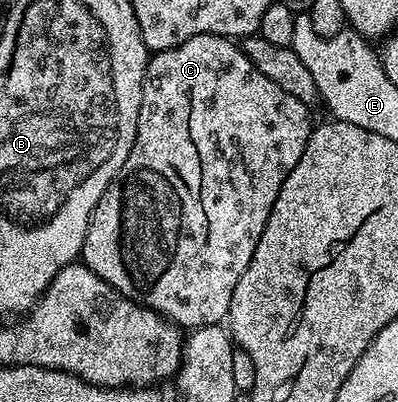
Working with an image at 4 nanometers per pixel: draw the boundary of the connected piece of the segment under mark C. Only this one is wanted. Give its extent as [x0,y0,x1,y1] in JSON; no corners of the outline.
[81,34,312,328]

